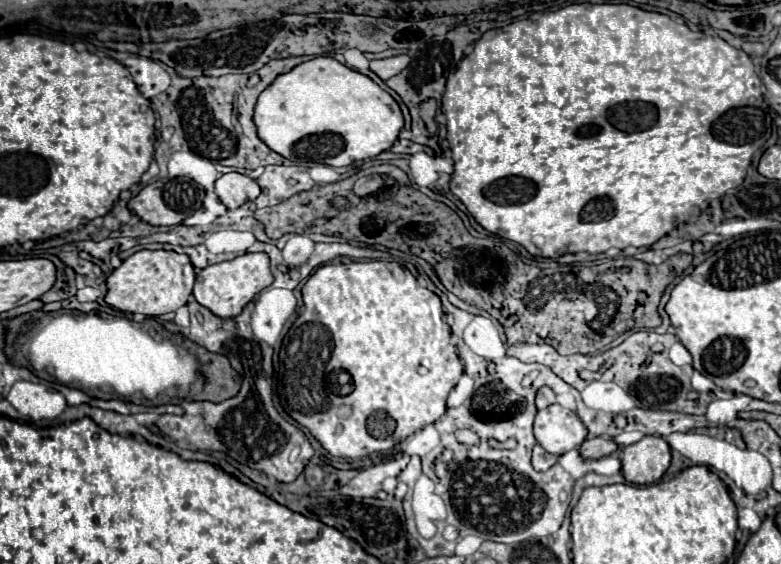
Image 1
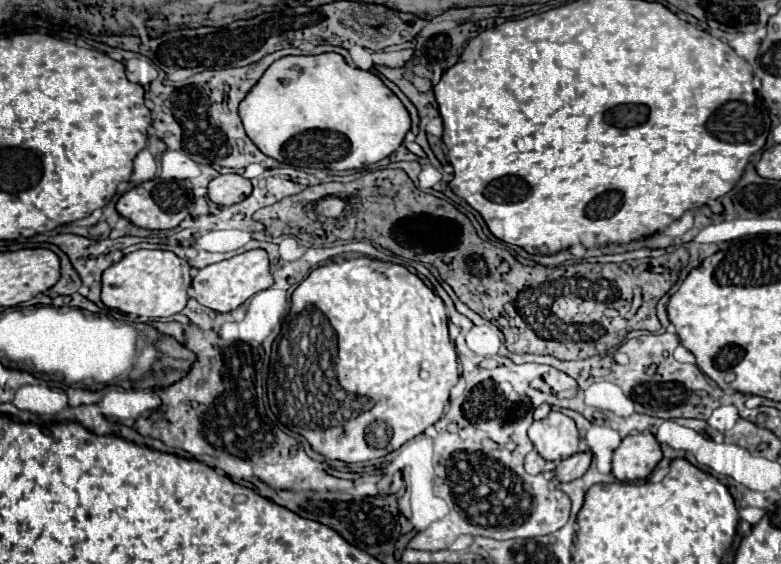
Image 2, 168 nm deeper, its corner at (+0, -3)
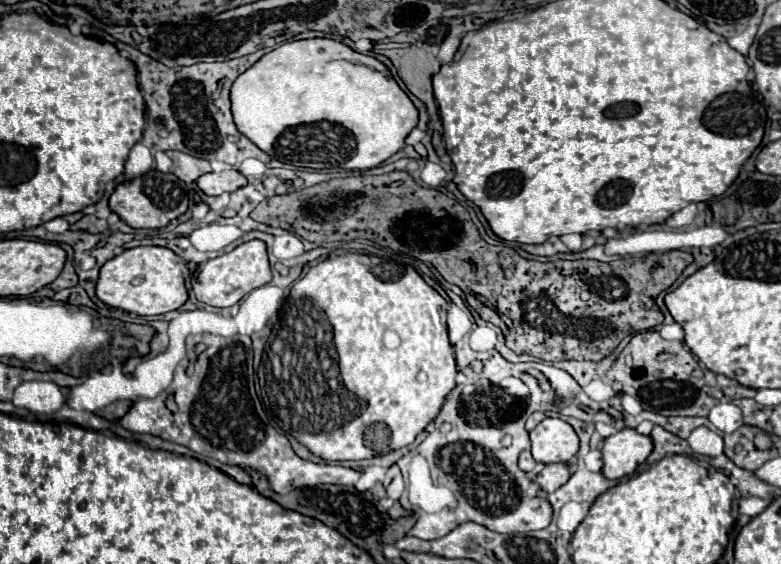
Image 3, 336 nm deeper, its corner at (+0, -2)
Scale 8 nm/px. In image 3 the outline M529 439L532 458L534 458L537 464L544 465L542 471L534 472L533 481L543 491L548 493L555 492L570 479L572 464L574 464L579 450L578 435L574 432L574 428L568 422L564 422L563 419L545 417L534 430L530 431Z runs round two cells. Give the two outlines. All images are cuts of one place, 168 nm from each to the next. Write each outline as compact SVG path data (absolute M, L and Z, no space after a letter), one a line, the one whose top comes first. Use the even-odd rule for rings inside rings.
M545 417L530 431L529 439L532 458L537 464L574 464L579 450L579 438L574 428L563 419Z
M547 464L540 472L534 472L533 481L540 489L548 493L555 492L560 486L566 484L571 476L572 464Z

